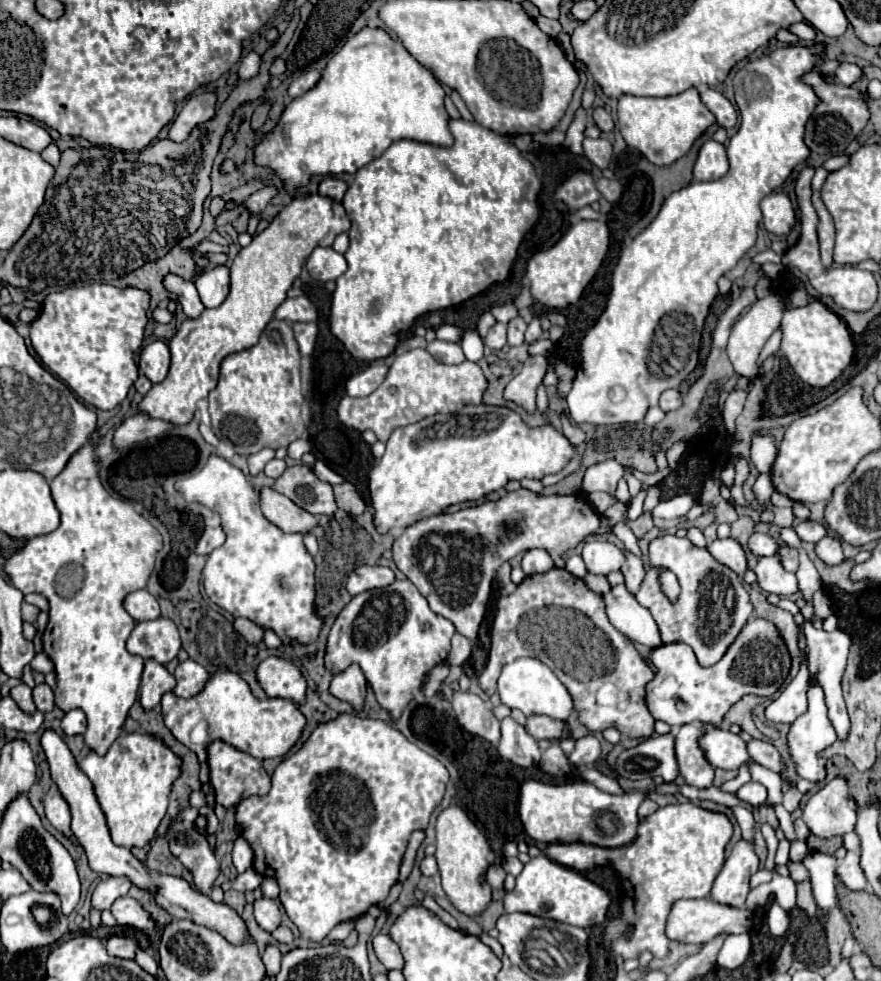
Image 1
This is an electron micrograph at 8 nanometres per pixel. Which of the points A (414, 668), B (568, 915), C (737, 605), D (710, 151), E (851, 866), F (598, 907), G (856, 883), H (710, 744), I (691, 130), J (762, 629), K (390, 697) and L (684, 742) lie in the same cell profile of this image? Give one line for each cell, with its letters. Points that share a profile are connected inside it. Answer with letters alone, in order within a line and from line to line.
A K
B F
C
D
E G
H
I
J
L

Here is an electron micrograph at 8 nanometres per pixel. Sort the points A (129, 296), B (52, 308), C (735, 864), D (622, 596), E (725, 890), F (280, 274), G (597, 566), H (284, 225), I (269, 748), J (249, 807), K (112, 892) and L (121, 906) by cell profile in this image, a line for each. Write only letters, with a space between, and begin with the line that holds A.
A B
C E
D
F H
G
I
J
K
L

